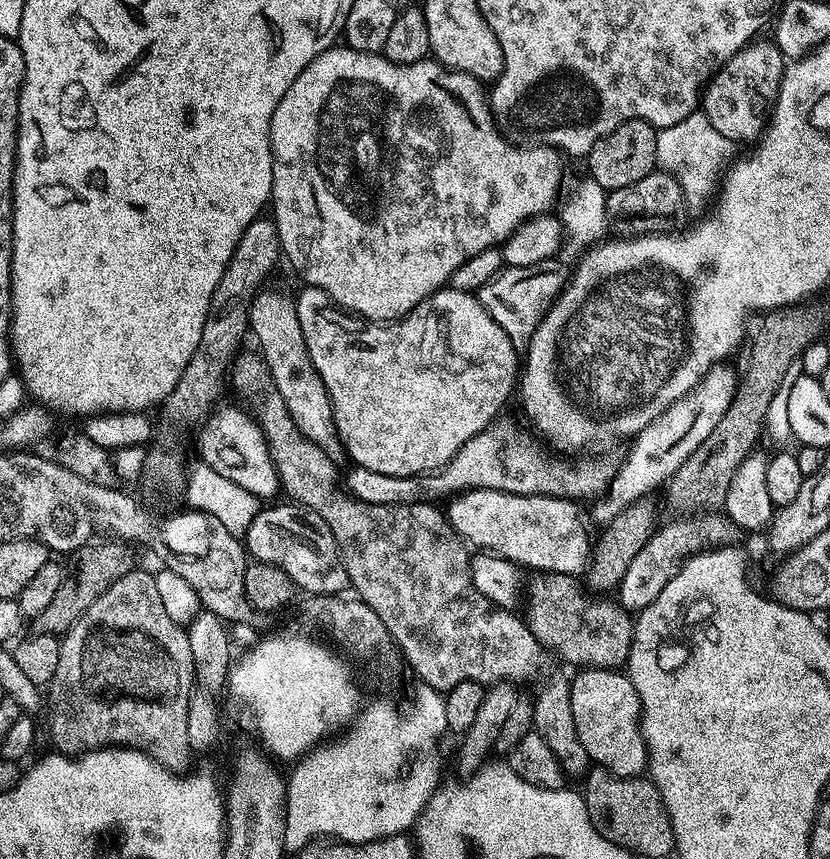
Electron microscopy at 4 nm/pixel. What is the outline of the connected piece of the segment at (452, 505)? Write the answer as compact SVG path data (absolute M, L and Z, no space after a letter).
M482 490L461 492L447 501L446 515L452 528L461 540L473 549L492 552L519 566L521 569L536 568L537 573L557 572L577 578L585 575L590 564L590 544L584 541L584 516L575 499L563 496L519 496L498 490Z

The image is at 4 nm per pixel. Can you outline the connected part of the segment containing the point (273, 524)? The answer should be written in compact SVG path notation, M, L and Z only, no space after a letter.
M295 502L283 503L259 509L246 535L247 555L253 561L286 570L301 593L308 592L306 594L313 597L347 593L350 585L346 566L340 560L340 551L334 542L334 534L330 534L330 526L326 526L326 522L322 522L322 518L309 508L301 508Z

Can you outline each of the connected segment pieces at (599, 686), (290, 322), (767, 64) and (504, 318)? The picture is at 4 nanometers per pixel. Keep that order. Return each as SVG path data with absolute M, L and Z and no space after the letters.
M584 668L576 677L570 680L570 707L574 710L574 730L578 730L578 742L586 746L586 754L593 765L605 768L606 771L614 773L616 776L640 776L648 766L648 751L644 746L644 739L640 733L640 699L634 690L634 686L628 681L627 675L623 671L611 668Z
M267 290L257 292L250 306L248 327L260 343L259 351L270 373L271 387L280 395L282 402L286 402L286 410L290 418L294 418L294 426L298 426L298 430L302 430L302 434L321 448L337 466L343 465L346 453L336 434L332 400L318 370L314 370L310 350L306 350L306 338L298 322L295 299Z
M757 39L734 58L730 58L709 79L702 93L702 110L710 118L710 126L734 142L759 141L776 106L786 61L771 39Z
M553 258L534 266L505 267L494 279L486 282L486 286L480 288L480 305L490 314L490 318L494 318L494 322L498 322L498 326L502 326L502 330L506 330L506 338L510 338L517 350L527 349L544 315L568 283L570 272L564 269L563 263L563 259Z

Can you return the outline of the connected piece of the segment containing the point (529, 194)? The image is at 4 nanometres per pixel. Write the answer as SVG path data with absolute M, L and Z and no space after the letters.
M347 46L328 48L298 78L294 86L282 94L282 102L270 118L272 143L272 199L270 216L276 221L280 235L280 251L292 263L292 268L305 281L307 287L318 288L333 305L355 314L368 322L395 322L419 306L428 296L440 291L451 281L454 270L482 250L500 248L505 240L518 230L520 224L535 216L551 213L557 207L556 195L564 180L561 153L547 146L519 148L507 140L509 137L498 127L492 115L492 106L486 88L465 72L455 72L435 58L425 58L409 65L395 64L383 54L359 52Z

